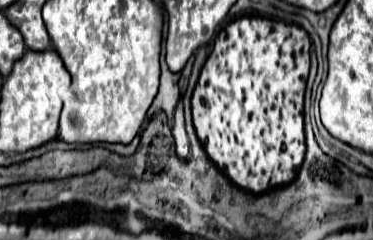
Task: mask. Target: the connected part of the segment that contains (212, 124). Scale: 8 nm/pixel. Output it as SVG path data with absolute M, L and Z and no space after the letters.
M244 16L218 34L200 72L192 94L198 140L218 170L252 194L290 184L304 161L304 92L310 46L306 30L296 24Z

